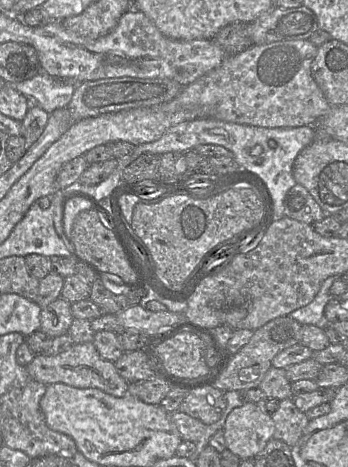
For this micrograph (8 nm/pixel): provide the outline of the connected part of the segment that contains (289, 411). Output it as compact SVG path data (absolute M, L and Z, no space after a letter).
M291 398L280 400L278 409L271 415L275 423L274 439L293 447L309 424L306 413L300 411Z

